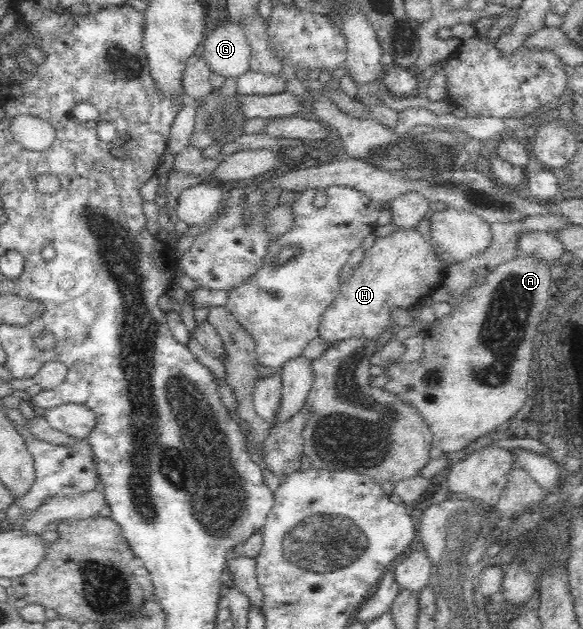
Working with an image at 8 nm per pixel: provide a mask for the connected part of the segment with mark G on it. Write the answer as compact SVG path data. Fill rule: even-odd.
M229 20L203 39L203 56L213 72L236 80L249 68L250 48L243 29Z

